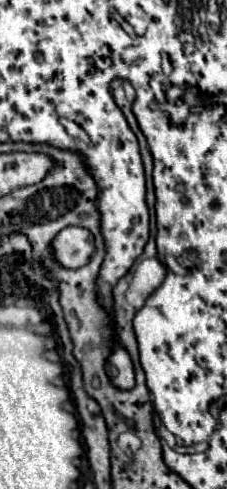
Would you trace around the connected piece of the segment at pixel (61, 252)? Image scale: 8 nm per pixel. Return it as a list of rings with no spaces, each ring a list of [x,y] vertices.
[[[65,227],[51,241],[51,257],[65,269],[87,265],[93,251],[93,237],[83,227]]]

